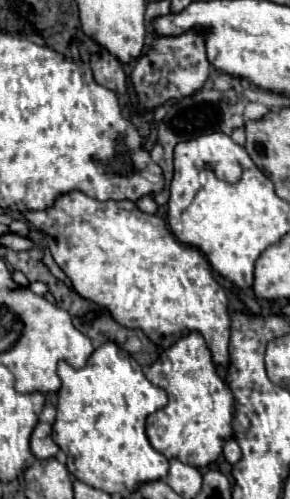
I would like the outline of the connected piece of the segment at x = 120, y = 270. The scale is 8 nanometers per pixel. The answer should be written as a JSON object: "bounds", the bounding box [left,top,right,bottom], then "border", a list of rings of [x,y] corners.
{"bounds":[24,191,230,365],"border":[[[82,191],[62,193],[50,207],[42,211],[26,211],[24,217],[46,235],[46,243],[54,261],[68,275],[80,297],[106,307],[120,325],[142,329],[162,349],[170,347],[188,333],[198,331],[212,351],[214,365],[228,365],[230,317],[226,293],[214,279],[208,259],[196,247],[180,243],[170,233],[162,217],[140,211],[132,201],[102,203],[84,195]]]}

